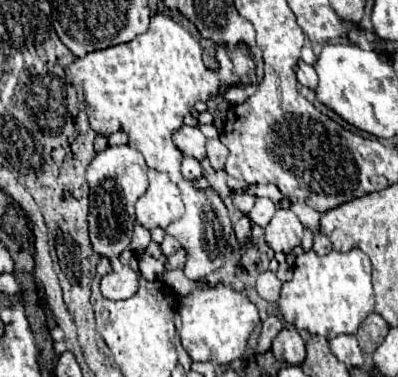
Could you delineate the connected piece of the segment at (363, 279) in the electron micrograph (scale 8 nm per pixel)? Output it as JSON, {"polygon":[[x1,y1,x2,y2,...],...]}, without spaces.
{"polygon":[[353,248,347,254,333,250,325,256,317,256,311,250,297,256,293,280,283,282,279,298,279,310,289,324,327,340,339,334,355,334,359,324,373,312,373,306,371,260,359,248]]}

